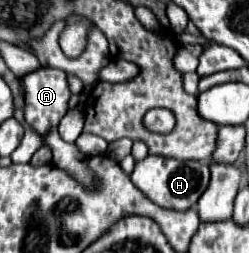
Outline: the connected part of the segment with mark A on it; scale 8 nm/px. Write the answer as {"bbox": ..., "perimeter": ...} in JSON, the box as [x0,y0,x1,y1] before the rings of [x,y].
{"bbox":[23,69,67,133],"perimeter":[[[37,69],[23,77],[25,87],[25,121],[41,133],[49,127],[59,125],[67,113],[67,75],[61,69]]]}

